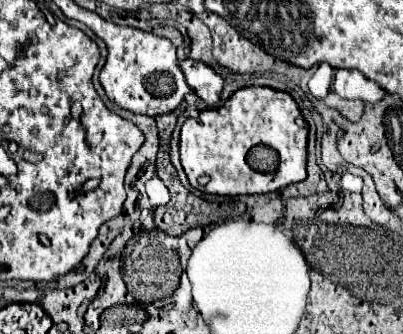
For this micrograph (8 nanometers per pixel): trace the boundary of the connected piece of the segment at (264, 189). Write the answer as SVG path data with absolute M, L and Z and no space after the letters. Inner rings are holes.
M249 86L249 88L241 88L237 90L221 108L217 110L205 110L201 112L199 120L195 118L187 118L183 128L181 128L181 166L191 182L193 188L207 192L207 194L221 194L221 196L237 196L237 194L267 194L267 192L277 192L293 182L301 182L307 178L307 128L299 128L295 124L295 120L299 118L299 108L295 104L295 100L287 94L287 92L279 92L273 88L263 88L263 86ZM201 176L209 176L209 182L205 186L201 186L197 180Z

